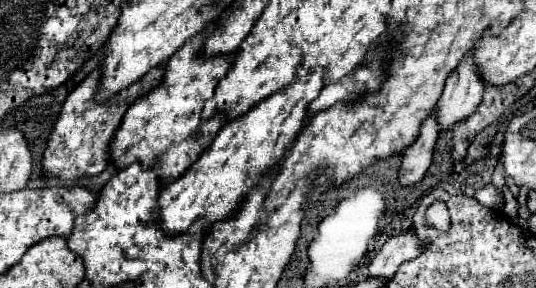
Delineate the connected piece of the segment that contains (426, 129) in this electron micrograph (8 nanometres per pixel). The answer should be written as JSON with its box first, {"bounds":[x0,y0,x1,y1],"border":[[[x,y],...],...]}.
{"bounds":[398,113,438,187],"border":[[[432,113],[422,123],[418,141],[402,155],[402,165],[398,171],[398,181],[402,187],[414,185],[424,177],[426,169],[432,163],[432,151],[434,151],[436,139],[438,139],[438,123],[436,123],[436,115]]]}

